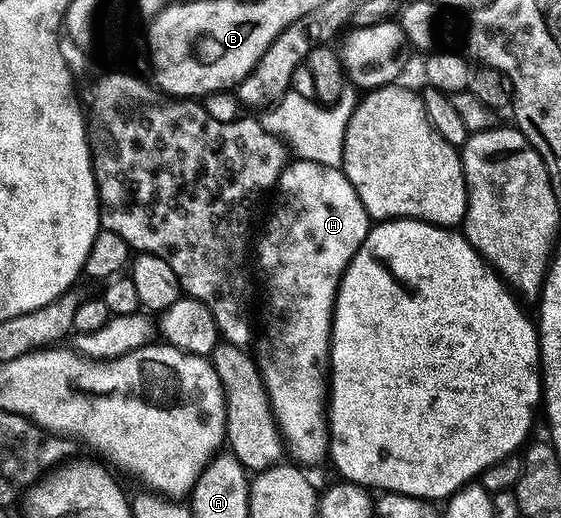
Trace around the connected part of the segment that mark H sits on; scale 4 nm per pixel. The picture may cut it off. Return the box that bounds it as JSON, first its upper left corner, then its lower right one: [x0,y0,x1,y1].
[260,160,370,467]

